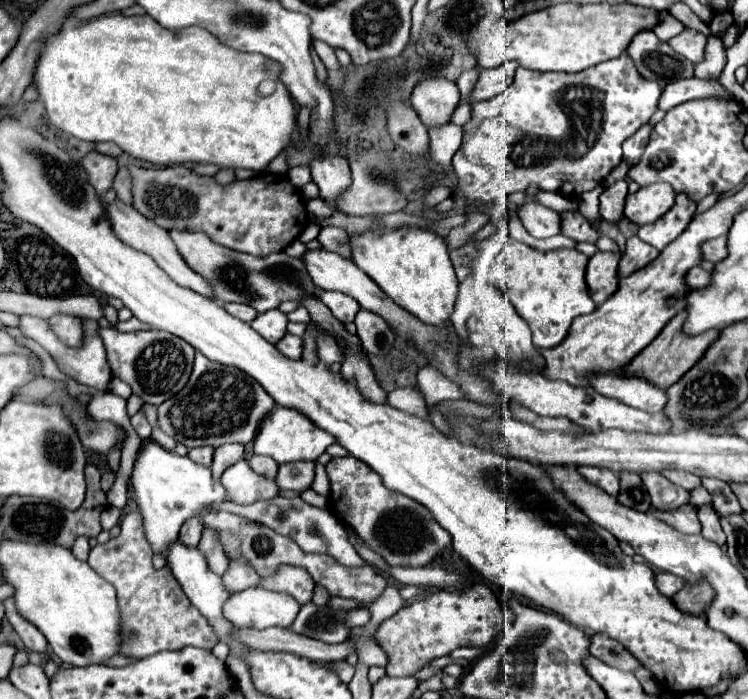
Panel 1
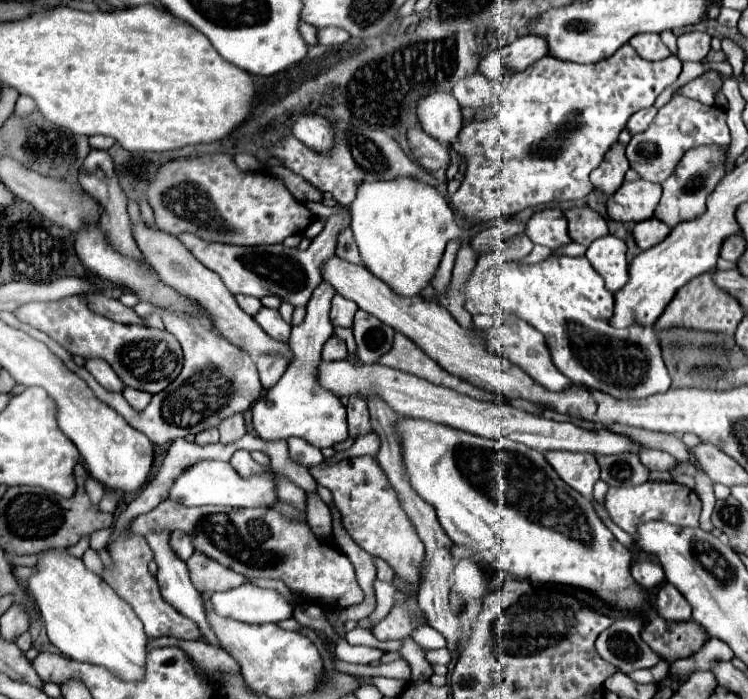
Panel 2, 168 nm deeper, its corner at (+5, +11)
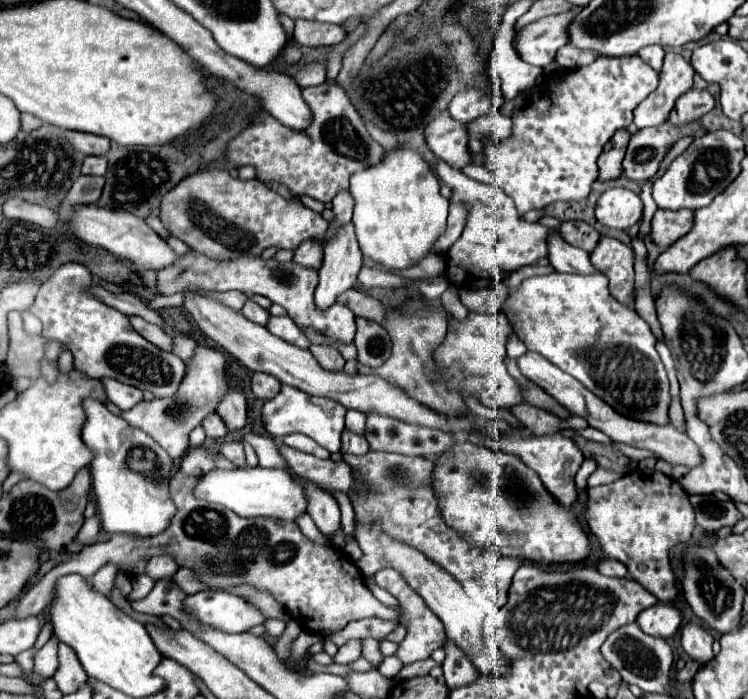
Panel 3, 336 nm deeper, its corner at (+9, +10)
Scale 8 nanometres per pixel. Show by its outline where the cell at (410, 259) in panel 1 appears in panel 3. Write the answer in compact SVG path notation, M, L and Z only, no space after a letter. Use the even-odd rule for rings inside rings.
M406 146L388 150L382 164L352 174L350 192L356 200L354 226L360 250L388 268L408 268L428 256L434 240L444 232L448 200L440 194L434 170L416 150Z

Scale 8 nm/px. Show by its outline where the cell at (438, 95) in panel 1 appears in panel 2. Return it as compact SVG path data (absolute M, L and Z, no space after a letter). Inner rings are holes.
M430 93L418 101L418 121L428 135L450 145L462 127L460 105L452 93Z

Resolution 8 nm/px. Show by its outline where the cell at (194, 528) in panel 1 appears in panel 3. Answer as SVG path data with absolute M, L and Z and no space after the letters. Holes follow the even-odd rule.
M154 556L146 564L144 574L150 576L152 580L162 580L162 578L174 576L176 570L178 570L178 564L174 562L174 558L170 558L170 556Z

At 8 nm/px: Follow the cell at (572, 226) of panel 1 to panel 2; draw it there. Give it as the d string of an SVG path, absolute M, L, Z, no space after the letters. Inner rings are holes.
M570 207L564 213L568 219L570 239L576 243L582 243L588 247L594 239L608 233L606 221L590 207Z

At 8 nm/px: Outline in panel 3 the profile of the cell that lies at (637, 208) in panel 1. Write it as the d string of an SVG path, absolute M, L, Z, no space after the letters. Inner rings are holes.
M610 188L596 202L596 220L608 228L626 230L642 218L642 200L626 188Z

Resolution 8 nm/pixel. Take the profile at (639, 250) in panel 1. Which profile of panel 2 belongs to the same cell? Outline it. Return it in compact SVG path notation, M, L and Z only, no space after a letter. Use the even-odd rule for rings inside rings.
M650 217L650 219L640 221L640 223L634 225L632 237L634 237L636 245L644 251L644 249L650 249L650 247L658 245L668 233L670 233L670 227L668 225L664 225L656 217Z

